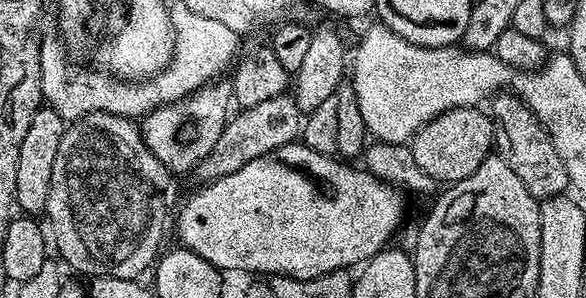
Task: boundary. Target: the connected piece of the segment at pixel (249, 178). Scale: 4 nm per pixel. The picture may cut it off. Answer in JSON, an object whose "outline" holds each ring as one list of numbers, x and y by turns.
{"outline":[[300,141,282,145,282,149,274,149,262,157,242,165,242,169,238,169,238,173,230,173,221,179,205,182,200,187,201,191,197,195,190,196,180,211,176,221,176,235,180,238,177,240,194,253,198,253,198,257,206,257,206,261,210,261,210,265,219,267,224,273,253,271,256,274,253,276,256,277,289,275,292,279,317,279,341,269,352,269,352,266,355,268,357,265,363,265,395,240,392,238,395,237,396,230,399,229,400,222,404,219,404,198,406,195,401,188,393,187,392,184,382,181,366,169,357,167,330,155,314,153,314,149,305,147]]}

